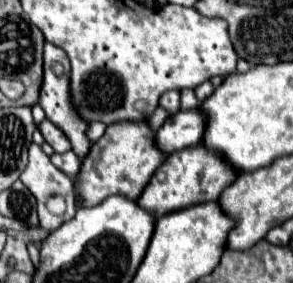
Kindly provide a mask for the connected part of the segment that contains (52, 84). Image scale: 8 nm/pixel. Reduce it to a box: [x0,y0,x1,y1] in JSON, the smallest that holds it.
[38,43,90,157]

